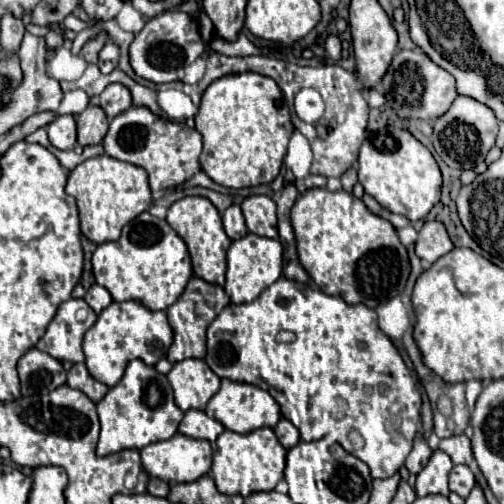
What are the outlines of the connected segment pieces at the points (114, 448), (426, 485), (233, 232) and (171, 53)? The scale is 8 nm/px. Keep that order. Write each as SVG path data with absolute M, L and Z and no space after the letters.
M132 360L124 372L124 378L108 390L102 402L98 402L98 416L102 430L96 454L108 456L130 448L140 450L152 442L172 438L184 414L174 404L174 396L170 392L166 376L142 364L142 360Z
M434 450L426 468L416 476L416 494L444 494L448 496L448 472L452 468L452 460L446 452Z
M232 204L224 214L222 214L222 222L224 222L224 230L228 234L230 240L238 240L242 236L248 234L248 228L244 224L244 216L238 204Z
M162 12L146 22L146 26L136 34L130 44L130 66L132 70L150 82L164 84L182 80L184 68L194 62L204 52L204 42L198 32L198 22L192 20L186 12Z

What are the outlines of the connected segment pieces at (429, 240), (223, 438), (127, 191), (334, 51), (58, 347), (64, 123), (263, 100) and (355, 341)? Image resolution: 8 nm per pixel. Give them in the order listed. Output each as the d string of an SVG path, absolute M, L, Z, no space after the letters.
M426 222L418 232L416 240L416 256L434 264L438 258L448 254L454 248L450 242L446 228L440 222Z
M260 428L250 434L236 434L224 430L216 440L214 464L210 476L214 478L222 494L250 496L254 492L274 490L276 484L284 478L284 468L286 468L286 450L282 448L282 444L278 444L278 438L274 436L272 428Z
M106 154L78 164L68 176L66 192L76 198L82 234L96 244L118 240L122 226L126 226L130 220L152 206L146 170L134 164L120 162Z
M328 36L324 48L326 48L328 56L330 56L334 62L340 60L340 52L342 52L342 48L340 48L340 40L338 40L338 36Z
M70 298L60 304L36 348L60 362L84 362L82 338L94 322L96 314L92 308L82 298Z
M58 116L58 120L48 124L50 144L60 150L70 150L76 144L76 122L72 116Z
M244 72L212 82L196 114L196 130L202 134L202 170L220 186L250 188L270 184L280 168L294 132L282 90L272 78Z
M280 278L276 280L270 288L266 288L254 302L250 304L228 304L216 318L214 322L208 326L208 354L204 358L204 362L208 364L208 368L218 376L218 378L228 378L234 382L246 382L246 384L254 384L260 386L268 392L272 392L274 400L280 404L282 408L282 416L286 420L290 420L302 440L312 442L312 440L320 440L320 438L332 438L334 442L338 442L348 454L360 458L368 468L372 478L390 478L394 472L398 472L398 468L404 464L406 456L412 450L414 438L418 434L418 426L420 426L420 410L422 410L422 396L414 384L414 378L410 374L410 370L406 368L404 360L400 358L396 346L392 344L392 340L378 328L376 322L376 312L372 308L366 308L364 304L346 304L342 298L338 296L328 296L324 292L320 292L314 284L294 284L294 280L286 280Z

